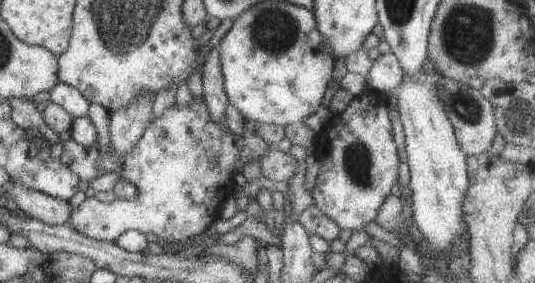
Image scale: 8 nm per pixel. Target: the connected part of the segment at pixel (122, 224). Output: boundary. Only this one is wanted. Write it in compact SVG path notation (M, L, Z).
M193 98L193 101L190 103L190 106L187 106L187 108L177 106L175 102L174 106L171 106L158 120L151 122L143 136L140 137L140 140L129 153L117 155L111 148L107 155L101 155L98 152L97 143L91 147L81 147L79 144L75 143L74 139L64 142L63 154L61 154L59 160L63 165L66 165L73 173L75 173L80 180L89 180L95 171L113 172L117 173L120 178L130 181L137 190L137 197L132 200L117 199L114 203L107 204L92 199L84 201L80 206L75 208L71 206L71 215L67 224L70 228L80 231L84 236L97 241L110 241L113 243L121 234L124 234L130 229L134 229L138 232L144 233L145 235L153 233L157 235L157 237L161 237L169 242L181 241L189 243L194 236L201 234L210 226L210 223L213 220L213 214L215 214L215 210L219 208L219 204L221 204L221 202L223 202L229 195L233 194L235 189L235 181L233 178L235 173L233 168L242 149L243 141L243 138L233 135L229 128L226 127L225 129L221 129L218 125L215 125L214 121L210 120L210 113L208 112L206 103L202 103L202 101L199 101L197 98Z

